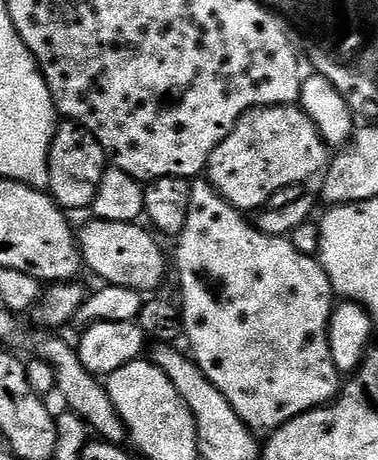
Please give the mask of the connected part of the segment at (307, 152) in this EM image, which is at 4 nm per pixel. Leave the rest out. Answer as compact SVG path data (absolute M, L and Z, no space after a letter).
M269 105L265 109L253 109L250 113L244 113L231 135L227 135L227 139L223 139L219 147L215 147L207 166L207 180L233 208L260 211L268 206L275 191L283 191L283 187L288 185L304 186L308 177L316 178L326 168L325 152L326 143L304 109L297 105Z

